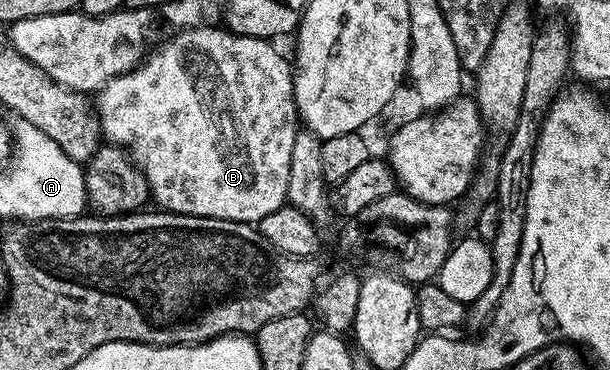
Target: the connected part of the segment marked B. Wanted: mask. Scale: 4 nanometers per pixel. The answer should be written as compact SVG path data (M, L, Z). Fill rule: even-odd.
M202 25L173 33L158 51L146 57L145 63L139 64L134 71L122 70L121 74L103 84L95 95L95 114L104 142L120 147L137 164L137 170L145 173L152 202L160 210L172 211L175 215L198 215L256 225L263 217L267 217L267 213L275 213L275 209L287 203L285 190L287 177L291 177L291 149L299 130L297 106L293 101L293 77L290 64L285 64L284 57L273 48L276 46L270 40L234 35L232 31L218 27Z

